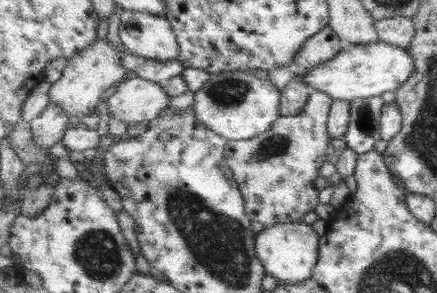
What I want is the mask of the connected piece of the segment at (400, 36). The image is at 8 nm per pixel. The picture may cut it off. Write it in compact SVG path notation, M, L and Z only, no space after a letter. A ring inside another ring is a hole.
M396 16L375 21L379 40L408 49L417 33L413 17Z

